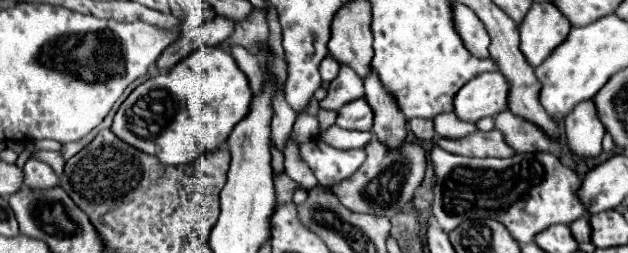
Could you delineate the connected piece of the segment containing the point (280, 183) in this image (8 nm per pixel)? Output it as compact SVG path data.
M286 172L274 174L274 184L276 184L276 192L278 192L278 202L290 202L294 192L300 188L292 178L288 178Z

